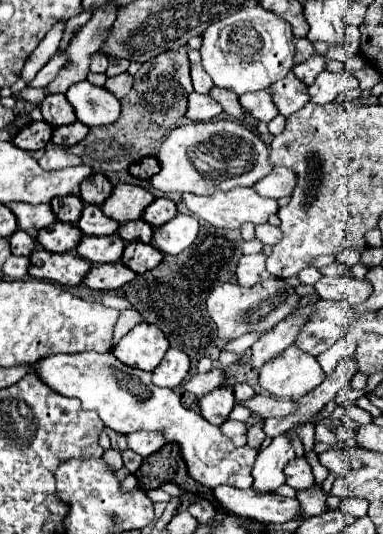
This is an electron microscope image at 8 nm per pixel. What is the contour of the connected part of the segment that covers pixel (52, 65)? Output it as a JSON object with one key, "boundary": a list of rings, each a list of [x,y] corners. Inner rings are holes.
{"boundary":[[[55,53],[53,59],[35,75],[35,79],[29,83],[29,87],[45,87],[45,85],[49,85],[49,83],[57,77],[59,69],[61,69],[65,63],[67,63],[65,53]]]}

